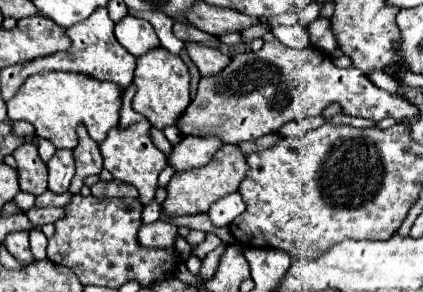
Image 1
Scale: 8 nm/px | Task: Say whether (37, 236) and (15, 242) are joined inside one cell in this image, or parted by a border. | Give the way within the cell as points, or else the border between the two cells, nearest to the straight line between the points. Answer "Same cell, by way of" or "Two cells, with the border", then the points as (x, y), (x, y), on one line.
Two cells, with the border (30, 231), (30, 249), (36, 261)

